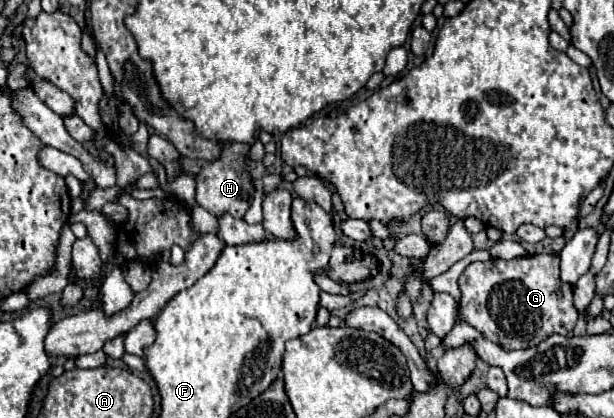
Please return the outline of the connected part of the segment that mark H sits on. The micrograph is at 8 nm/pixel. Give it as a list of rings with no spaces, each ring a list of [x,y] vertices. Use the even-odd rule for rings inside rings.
[[[228,142],[228,144],[218,144],[218,146],[222,154],[216,160],[202,166],[202,170],[196,176],[196,202],[216,216],[228,212],[234,218],[244,218],[254,198],[254,184],[252,184],[252,174],[244,170],[244,164],[240,164],[234,152],[248,152],[252,144]]]

